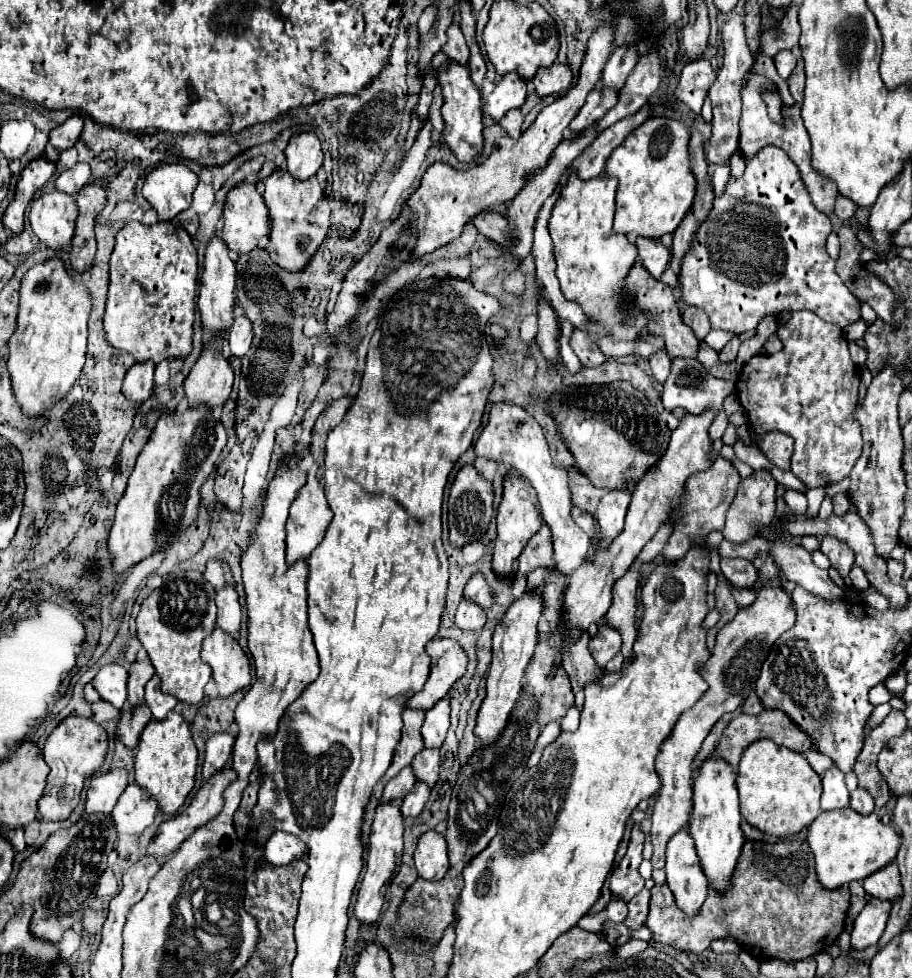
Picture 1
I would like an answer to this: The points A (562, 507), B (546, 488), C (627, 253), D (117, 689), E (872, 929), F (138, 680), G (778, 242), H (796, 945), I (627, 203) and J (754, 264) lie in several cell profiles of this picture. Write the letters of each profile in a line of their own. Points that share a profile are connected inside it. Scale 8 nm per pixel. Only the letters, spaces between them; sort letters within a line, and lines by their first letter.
A B
C
D
E
F
G J
H
I

